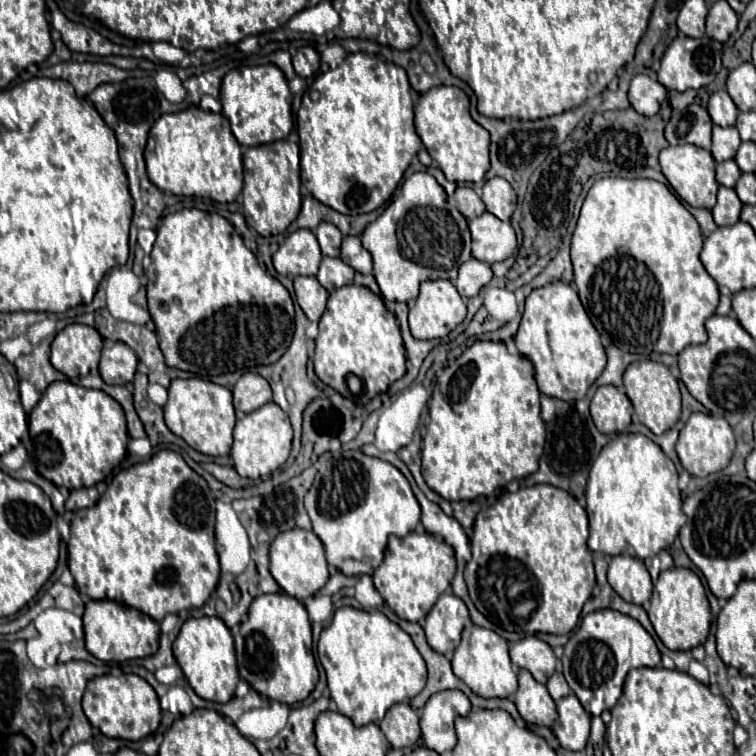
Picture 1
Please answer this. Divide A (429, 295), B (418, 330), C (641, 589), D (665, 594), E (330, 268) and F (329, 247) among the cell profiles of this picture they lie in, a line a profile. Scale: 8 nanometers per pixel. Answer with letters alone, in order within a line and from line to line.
A B
C
D
E
F

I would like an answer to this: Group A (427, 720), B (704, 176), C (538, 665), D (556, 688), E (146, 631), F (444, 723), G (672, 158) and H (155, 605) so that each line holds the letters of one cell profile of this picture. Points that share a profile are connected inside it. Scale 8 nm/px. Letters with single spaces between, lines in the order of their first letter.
A F
B G
C
D
E
H

